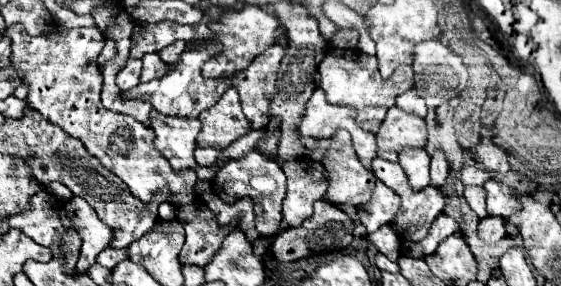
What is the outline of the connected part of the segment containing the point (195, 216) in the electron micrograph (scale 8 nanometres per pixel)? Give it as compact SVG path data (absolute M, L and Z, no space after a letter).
M201 201L179 208L177 219L184 227L186 235L184 248L180 252L180 262L206 266L210 258L218 252L228 230L218 226L216 217Z

